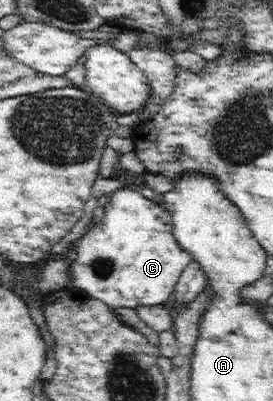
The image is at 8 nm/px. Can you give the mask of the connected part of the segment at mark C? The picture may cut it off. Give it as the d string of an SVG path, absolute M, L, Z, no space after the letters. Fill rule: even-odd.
M120 188L115 192L112 192L108 195L110 200L105 204L104 216L102 219L91 225L85 232L85 234L75 243L75 250L78 254L78 257L74 261L71 261L70 273L71 278L73 279L73 289L84 292L93 298L99 299L104 302L108 307L116 309L117 307L131 307L136 306L155 306L158 304L169 304L168 297L175 292L176 285L178 284L179 278L183 269L190 265L190 262L193 260L192 257L188 254L188 251L185 251L178 243L176 237L173 233L173 221L170 216L170 212L165 208L164 205L160 202L152 202L146 197L142 196L138 191L130 190L129 188Z

